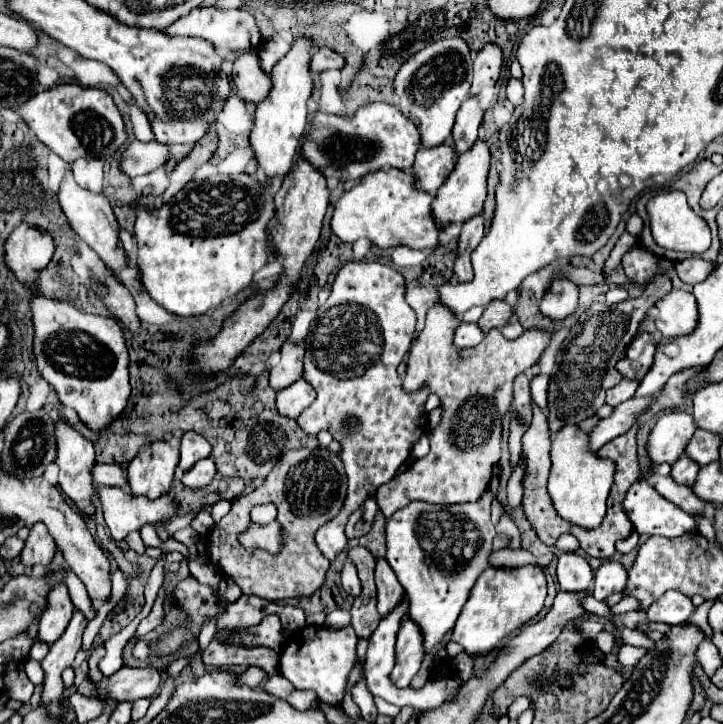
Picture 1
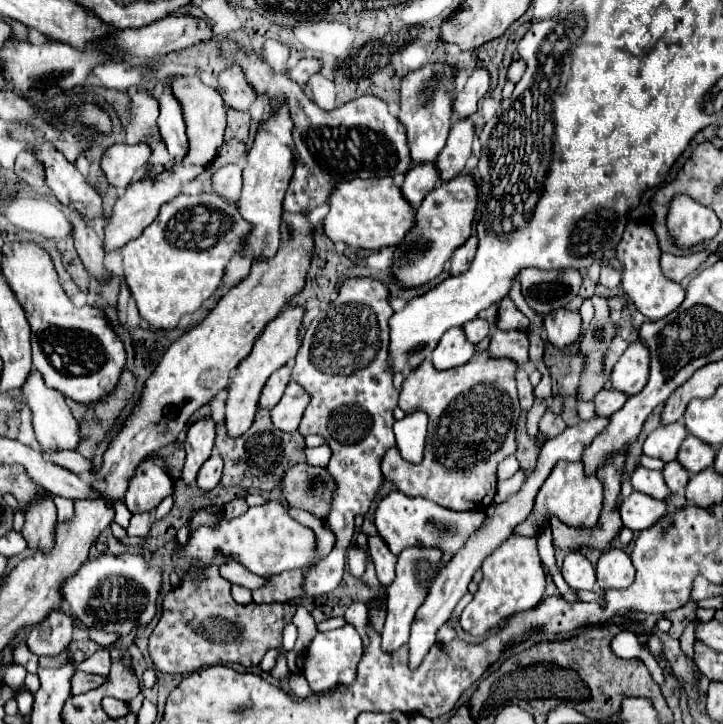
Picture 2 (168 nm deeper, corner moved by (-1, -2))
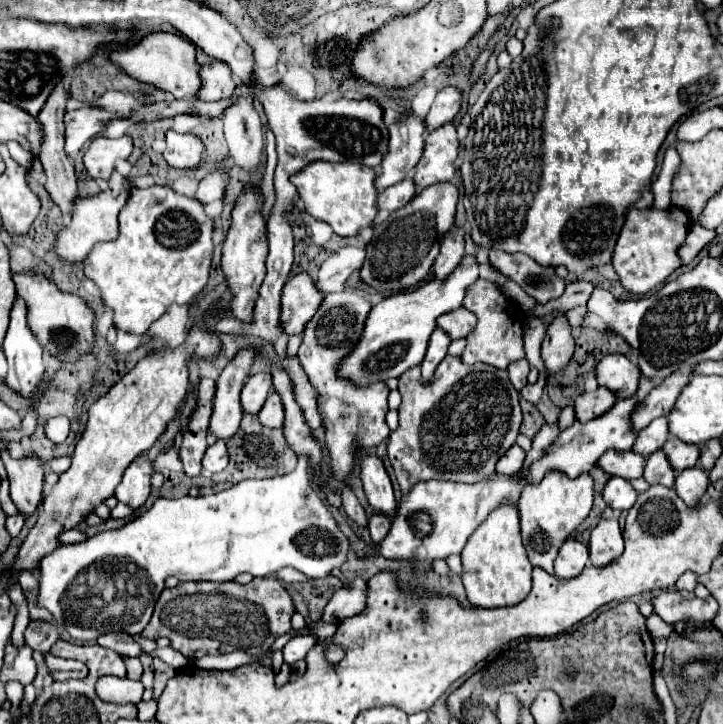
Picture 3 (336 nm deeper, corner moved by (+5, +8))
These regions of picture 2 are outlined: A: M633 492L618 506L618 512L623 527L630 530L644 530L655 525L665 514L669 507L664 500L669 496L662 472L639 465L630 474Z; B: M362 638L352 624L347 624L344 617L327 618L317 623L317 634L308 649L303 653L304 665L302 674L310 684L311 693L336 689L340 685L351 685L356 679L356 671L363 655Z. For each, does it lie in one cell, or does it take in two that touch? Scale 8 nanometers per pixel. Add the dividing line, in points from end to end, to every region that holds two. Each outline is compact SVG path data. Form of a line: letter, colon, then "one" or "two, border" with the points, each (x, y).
A: two, border (633, 491), (647, 493), (663, 501)
B: two, border (346, 624), (344, 623), (335, 629), (317, 632)

